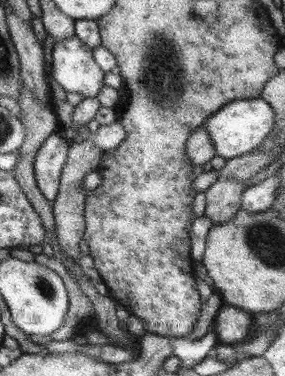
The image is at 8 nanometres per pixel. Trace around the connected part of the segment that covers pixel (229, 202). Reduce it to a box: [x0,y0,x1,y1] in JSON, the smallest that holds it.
[205,179,243,223]

